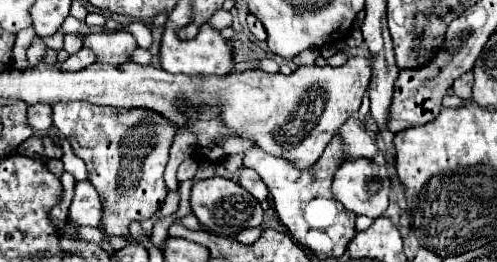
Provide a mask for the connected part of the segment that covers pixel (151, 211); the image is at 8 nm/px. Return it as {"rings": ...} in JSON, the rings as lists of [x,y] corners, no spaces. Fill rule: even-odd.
{"rings":[[[68,101],[52,105],[52,123],[70,141],[74,155],[80,157],[88,167],[88,179],[102,197],[104,205],[102,231],[106,235],[128,235],[128,223],[132,219],[144,221],[156,215],[156,211],[164,205],[164,199],[168,195],[162,175],[176,133],[176,127],[170,121],[166,121],[166,117],[154,113],[152,109],[118,109],[118,107],[90,105],[88,101]]]}

